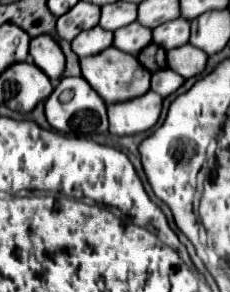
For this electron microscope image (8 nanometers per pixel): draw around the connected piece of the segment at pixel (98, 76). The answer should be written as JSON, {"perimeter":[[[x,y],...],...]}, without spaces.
{"perimeter":[[[107,48],[105,52],[99,52],[99,56],[87,56],[81,60],[81,70],[83,78],[91,84],[91,88],[103,98],[103,102],[117,104],[117,102],[127,102],[137,96],[143,96],[149,90],[149,80],[151,72],[139,64],[139,60],[131,54],[125,54],[117,48]]]}

